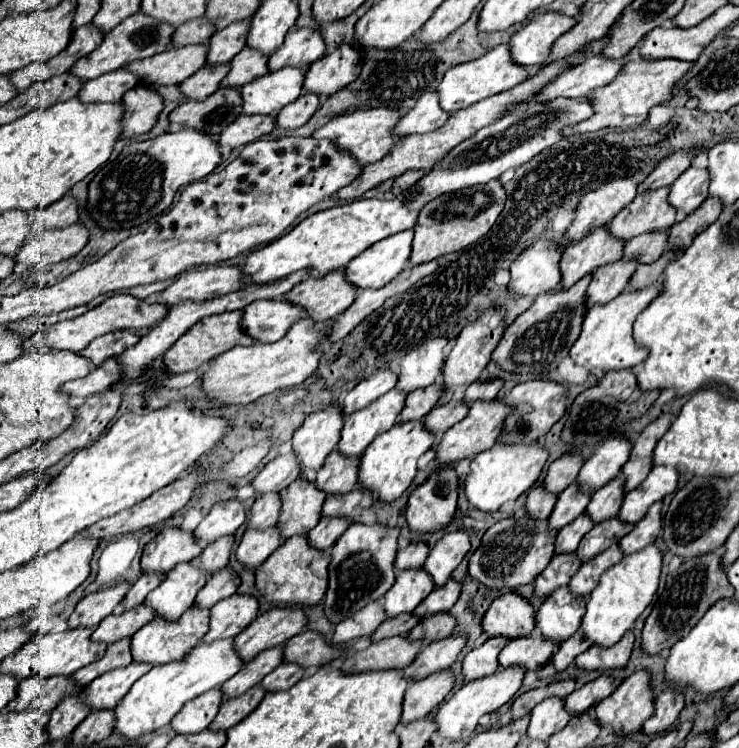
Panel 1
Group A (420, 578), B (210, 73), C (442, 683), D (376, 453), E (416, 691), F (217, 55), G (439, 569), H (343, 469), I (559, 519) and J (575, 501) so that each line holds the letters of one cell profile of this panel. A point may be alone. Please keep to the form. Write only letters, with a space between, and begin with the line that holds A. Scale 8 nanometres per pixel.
A
B
C E
D
F
G
H
I J

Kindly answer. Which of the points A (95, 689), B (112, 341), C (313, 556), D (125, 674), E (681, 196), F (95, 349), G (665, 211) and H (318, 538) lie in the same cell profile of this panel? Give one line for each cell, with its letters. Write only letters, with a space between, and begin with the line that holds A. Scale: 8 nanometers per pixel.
A D
B F
C
E
G
H

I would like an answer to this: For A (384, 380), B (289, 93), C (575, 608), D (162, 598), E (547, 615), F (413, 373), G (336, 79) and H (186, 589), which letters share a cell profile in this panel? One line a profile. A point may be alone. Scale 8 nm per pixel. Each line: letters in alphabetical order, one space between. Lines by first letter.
A
B
C E
D H
F
G

